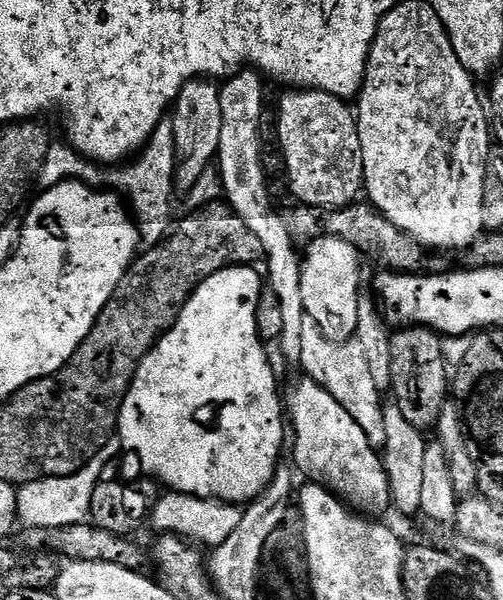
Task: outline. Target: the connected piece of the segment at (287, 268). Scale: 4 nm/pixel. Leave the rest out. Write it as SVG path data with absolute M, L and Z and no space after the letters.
M242 70L234 72L220 85L223 135L219 137L215 164L219 169L224 199L230 208L236 210L239 218L247 222L247 230L251 230L251 234L259 238L264 259L269 259L267 284L275 298L279 298L279 310L283 314L283 334L279 347L287 359L297 362L303 354L303 322L307 318L301 289L303 260L299 255L299 248L297 252L298 245L288 223L273 209L273 204L269 201L269 188L265 185L267 173L261 154L261 111L265 108L265 88L261 85L261 80L263 81L262 73Z

